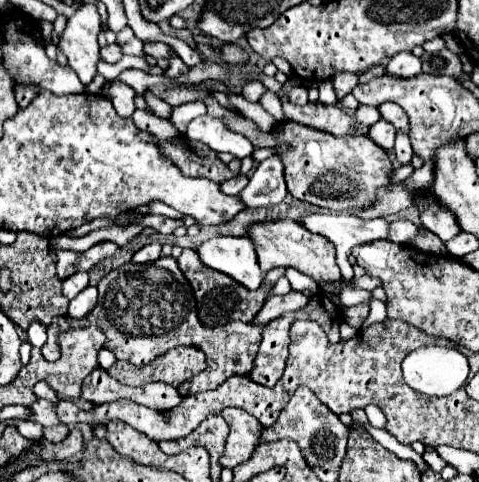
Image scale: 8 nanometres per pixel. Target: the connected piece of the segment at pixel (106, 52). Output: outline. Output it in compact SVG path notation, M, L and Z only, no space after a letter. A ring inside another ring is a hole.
M116 43L102 47L102 59L104 59L106 63L116 63L116 61L120 61L120 59L122 59L120 47L118 47Z

